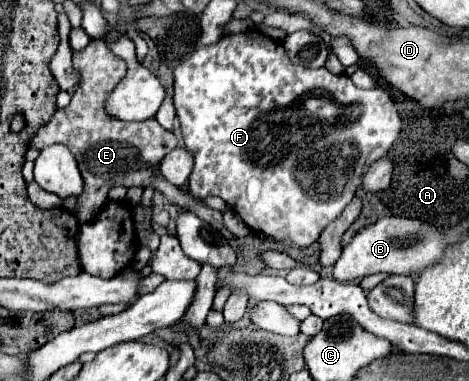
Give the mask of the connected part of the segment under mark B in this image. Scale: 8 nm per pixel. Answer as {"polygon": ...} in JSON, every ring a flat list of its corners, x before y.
{"polygon":[[382,217,374,225,360,229,350,243,342,247,342,255,334,265,334,279,354,281,372,273,386,271,390,275,408,275,412,271,424,271,438,263,444,255,446,243,432,225,410,217]]}

